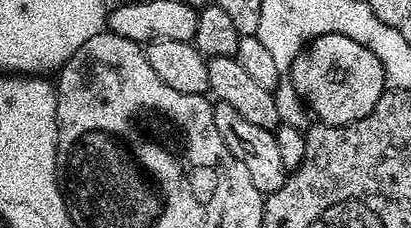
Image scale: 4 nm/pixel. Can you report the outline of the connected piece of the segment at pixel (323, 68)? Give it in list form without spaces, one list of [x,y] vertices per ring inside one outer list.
[[[338,33],[317,35],[297,55],[290,78],[293,89],[304,98],[305,105],[316,114],[315,118],[335,127],[366,117],[386,90],[382,61],[378,61],[366,45],[358,45],[358,41],[350,41],[350,37]]]

